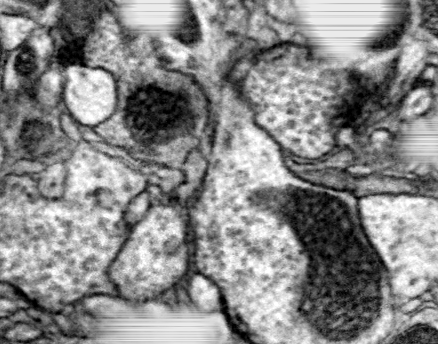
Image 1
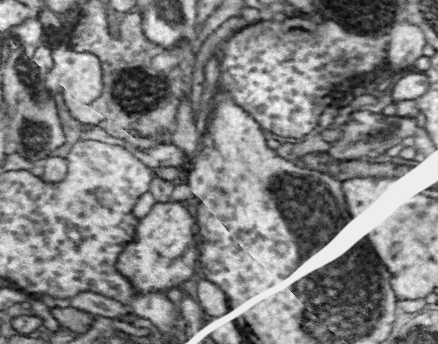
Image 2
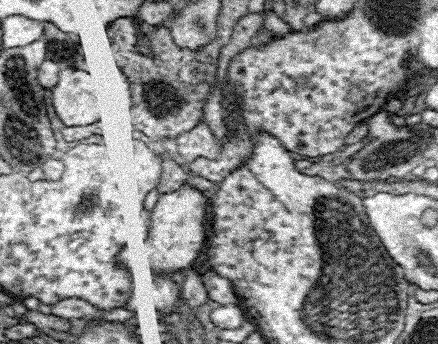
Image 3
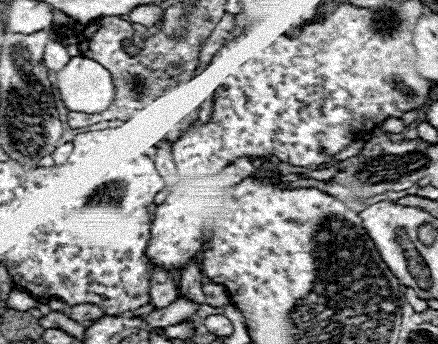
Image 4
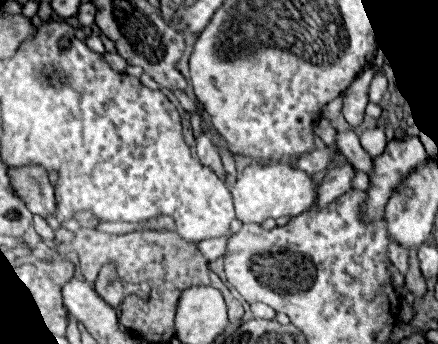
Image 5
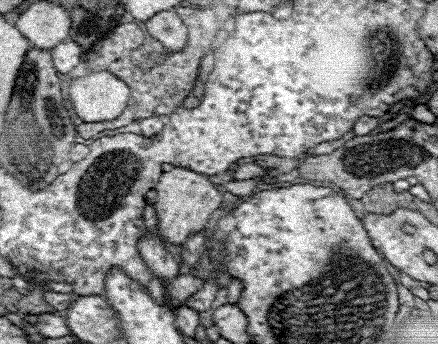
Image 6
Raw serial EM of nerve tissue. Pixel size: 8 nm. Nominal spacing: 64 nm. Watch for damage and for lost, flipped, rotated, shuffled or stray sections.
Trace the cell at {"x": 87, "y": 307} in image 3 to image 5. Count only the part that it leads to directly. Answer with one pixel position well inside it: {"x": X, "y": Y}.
{"x": 398, "y": 253}

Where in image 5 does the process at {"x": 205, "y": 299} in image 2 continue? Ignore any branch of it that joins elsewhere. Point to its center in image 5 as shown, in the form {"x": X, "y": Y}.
{"x": 325, "y": 129}

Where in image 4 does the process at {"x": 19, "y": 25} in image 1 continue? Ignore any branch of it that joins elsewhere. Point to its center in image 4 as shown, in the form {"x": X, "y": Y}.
{"x": 26, "y": 16}

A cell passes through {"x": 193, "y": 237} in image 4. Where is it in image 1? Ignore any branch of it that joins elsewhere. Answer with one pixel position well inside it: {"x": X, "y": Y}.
{"x": 155, "y": 258}

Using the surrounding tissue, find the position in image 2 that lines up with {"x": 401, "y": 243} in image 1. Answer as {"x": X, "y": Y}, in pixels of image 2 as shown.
{"x": 400, "y": 243}

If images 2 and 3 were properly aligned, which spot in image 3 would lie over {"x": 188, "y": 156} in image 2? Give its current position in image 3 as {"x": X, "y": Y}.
{"x": 214, "y": 170}

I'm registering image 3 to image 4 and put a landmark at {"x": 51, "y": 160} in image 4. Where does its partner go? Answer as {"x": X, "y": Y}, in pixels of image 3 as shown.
{"x": 48, "y": 172}

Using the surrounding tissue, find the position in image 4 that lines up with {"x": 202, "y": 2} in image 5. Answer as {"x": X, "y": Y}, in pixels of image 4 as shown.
{"x": 387, "y": 234}

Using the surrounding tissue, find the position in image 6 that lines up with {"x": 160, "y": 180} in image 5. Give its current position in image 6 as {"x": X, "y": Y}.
{"x": 236, "y": 115}

